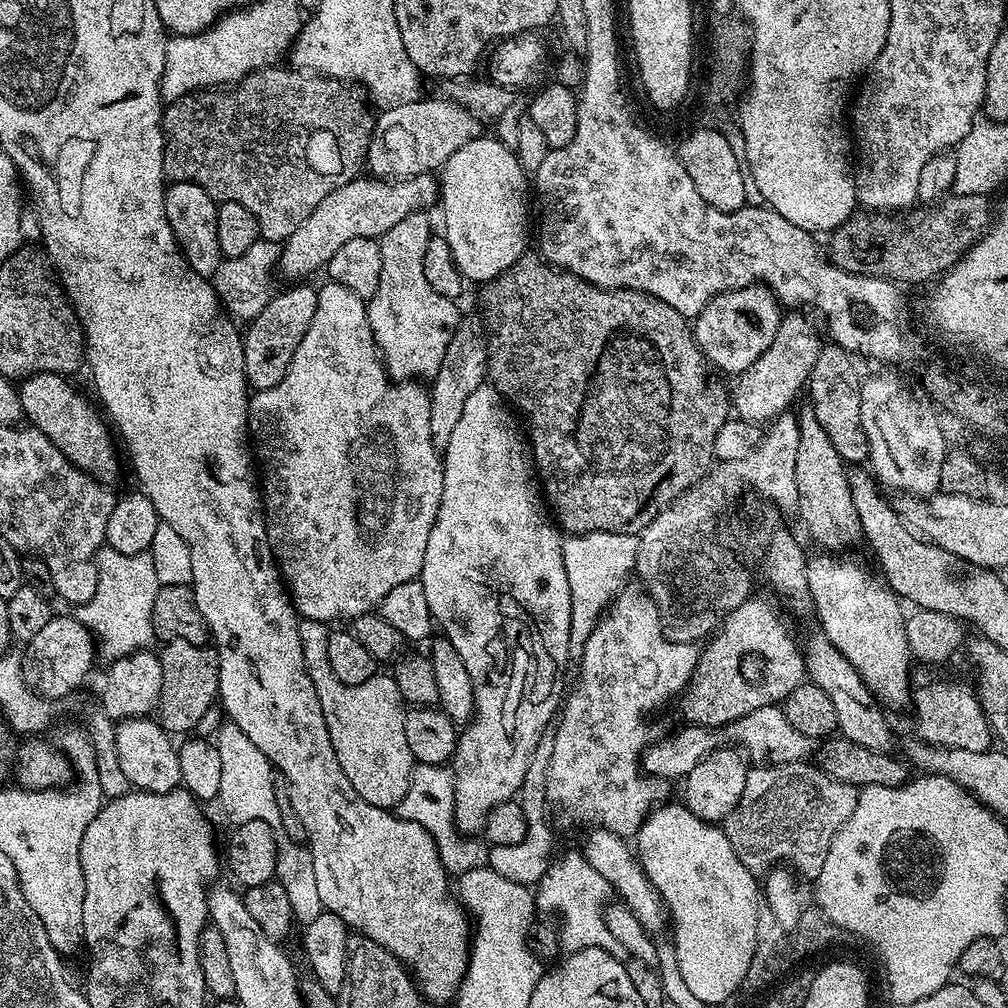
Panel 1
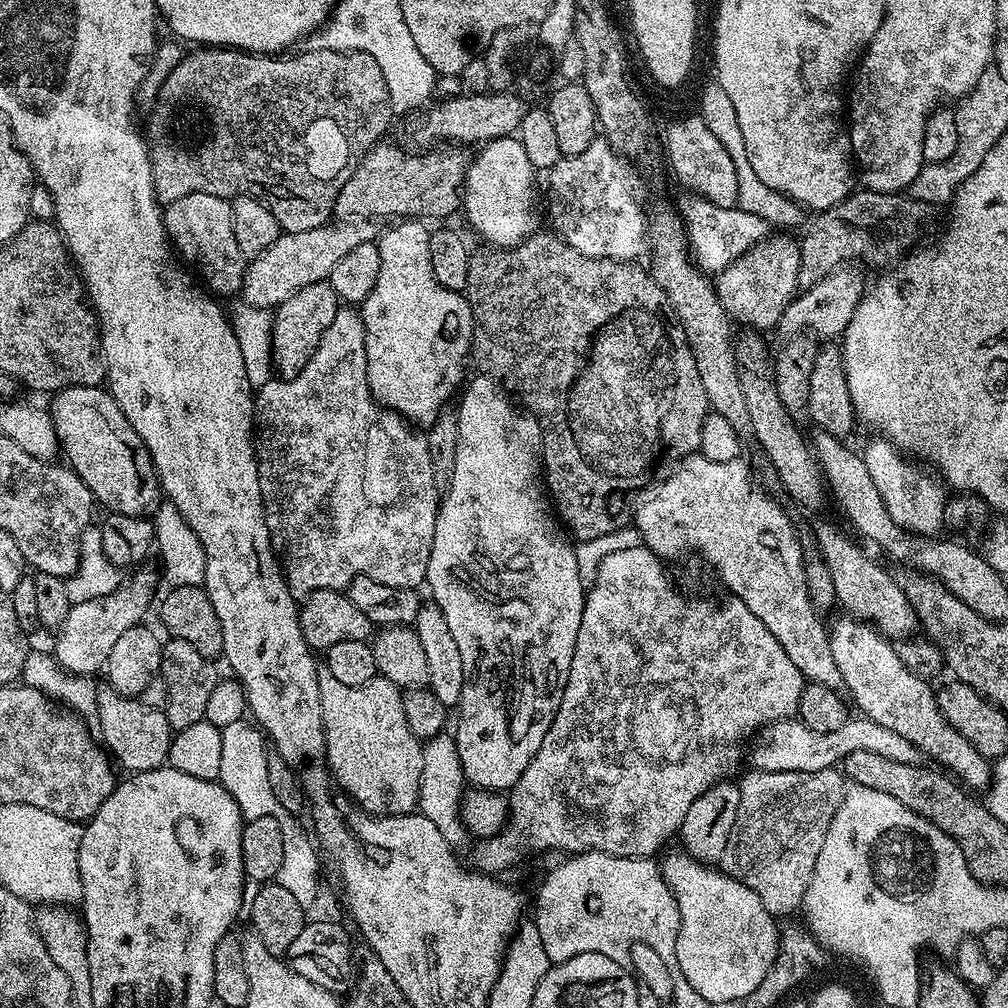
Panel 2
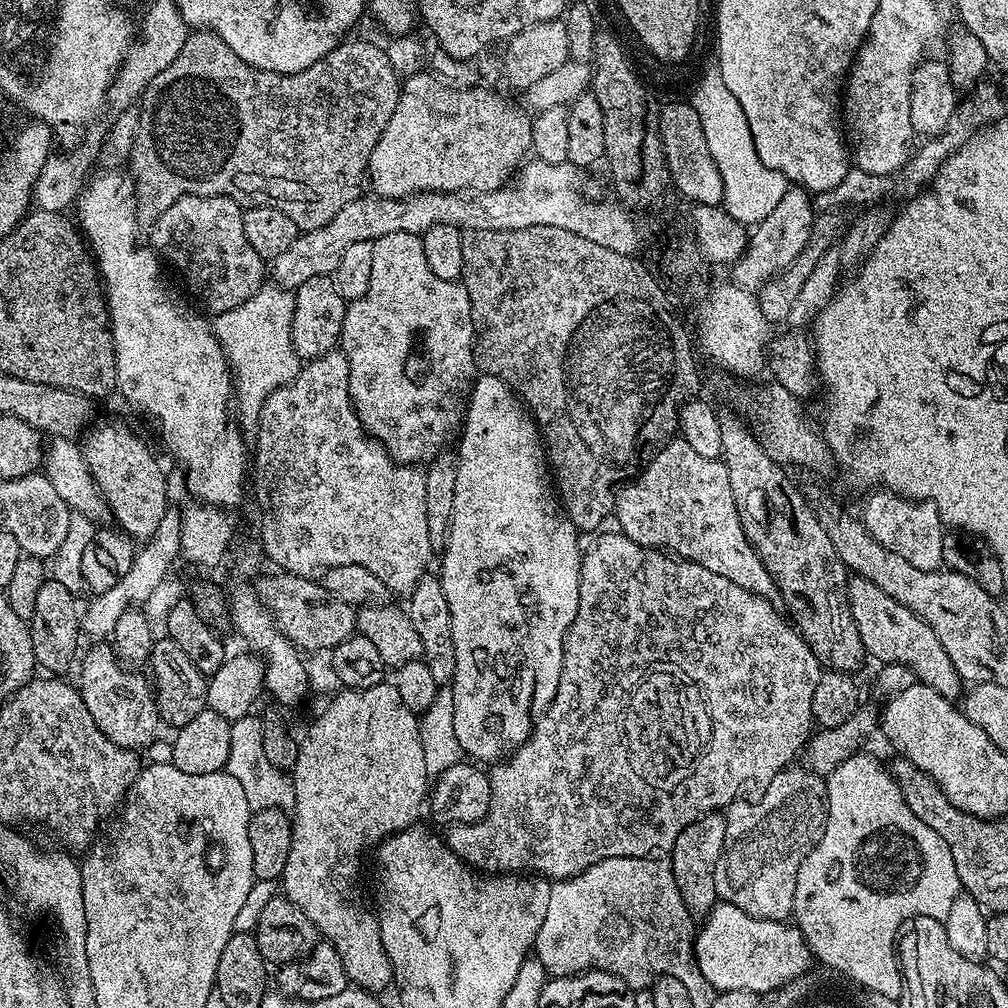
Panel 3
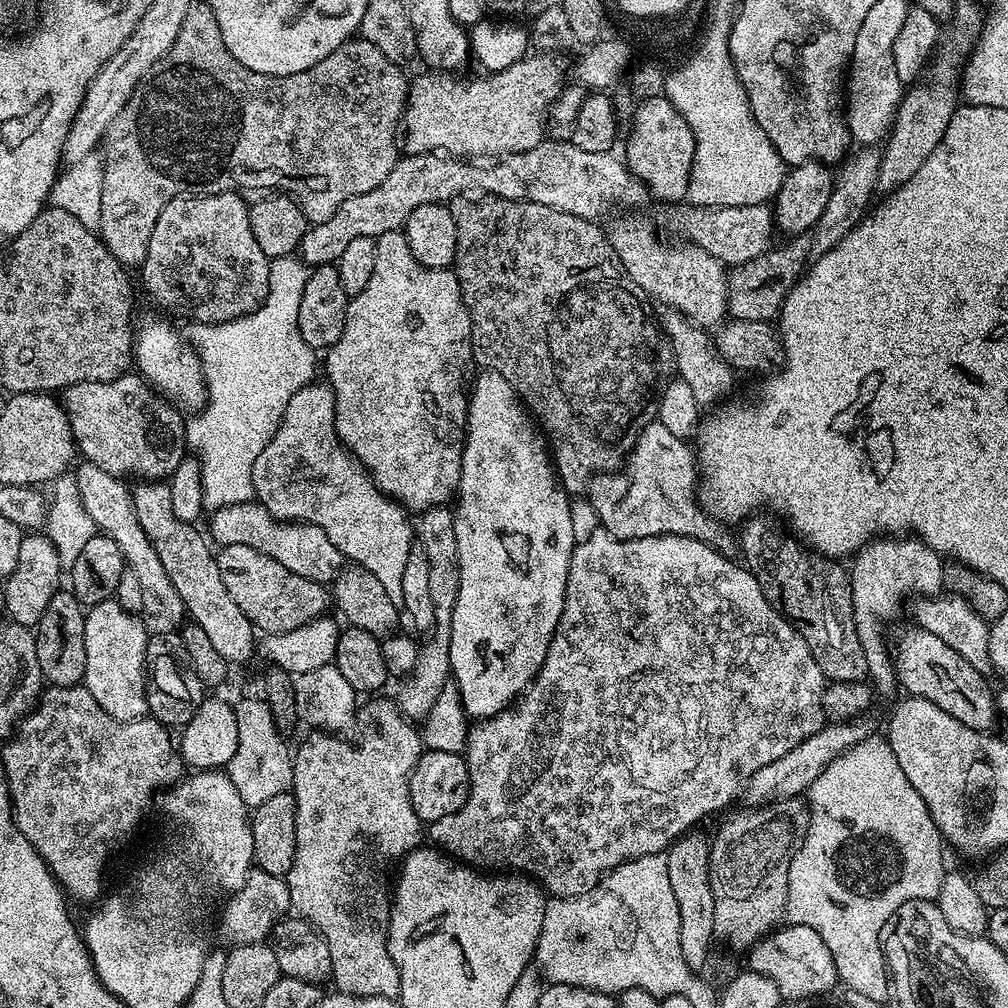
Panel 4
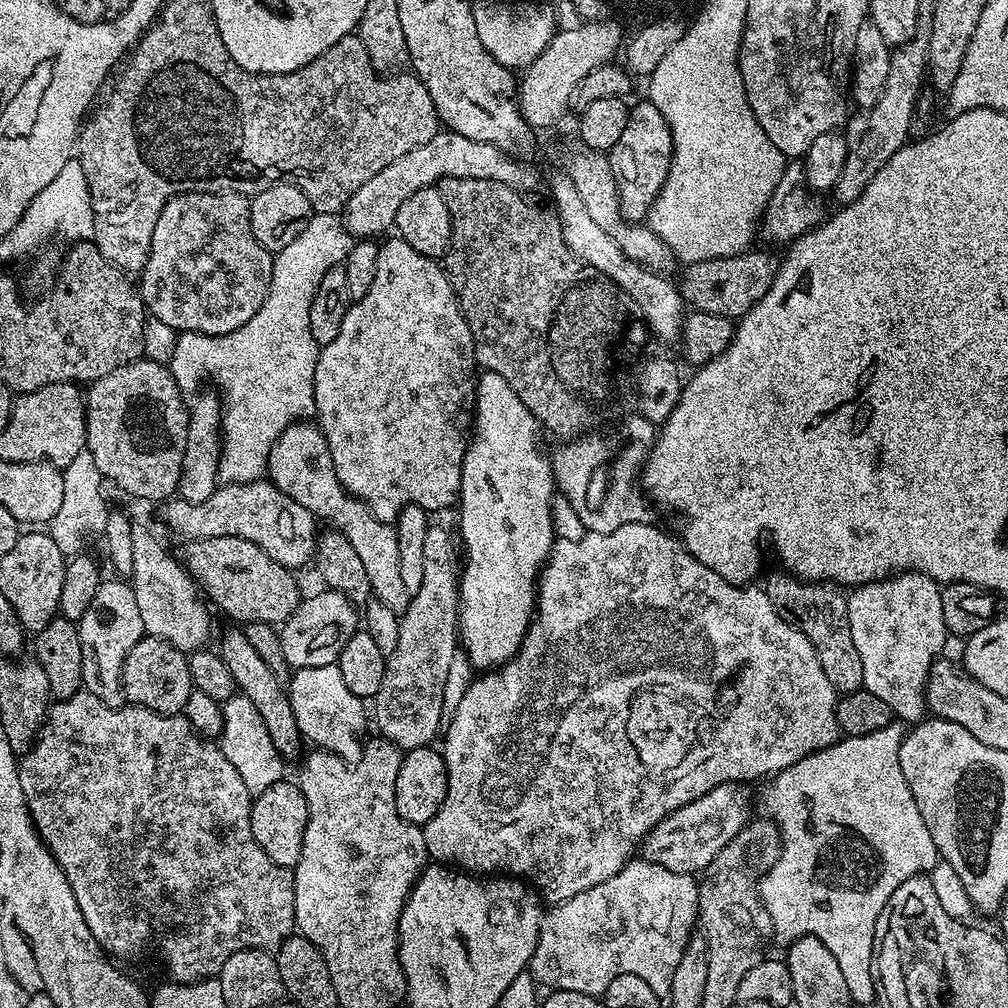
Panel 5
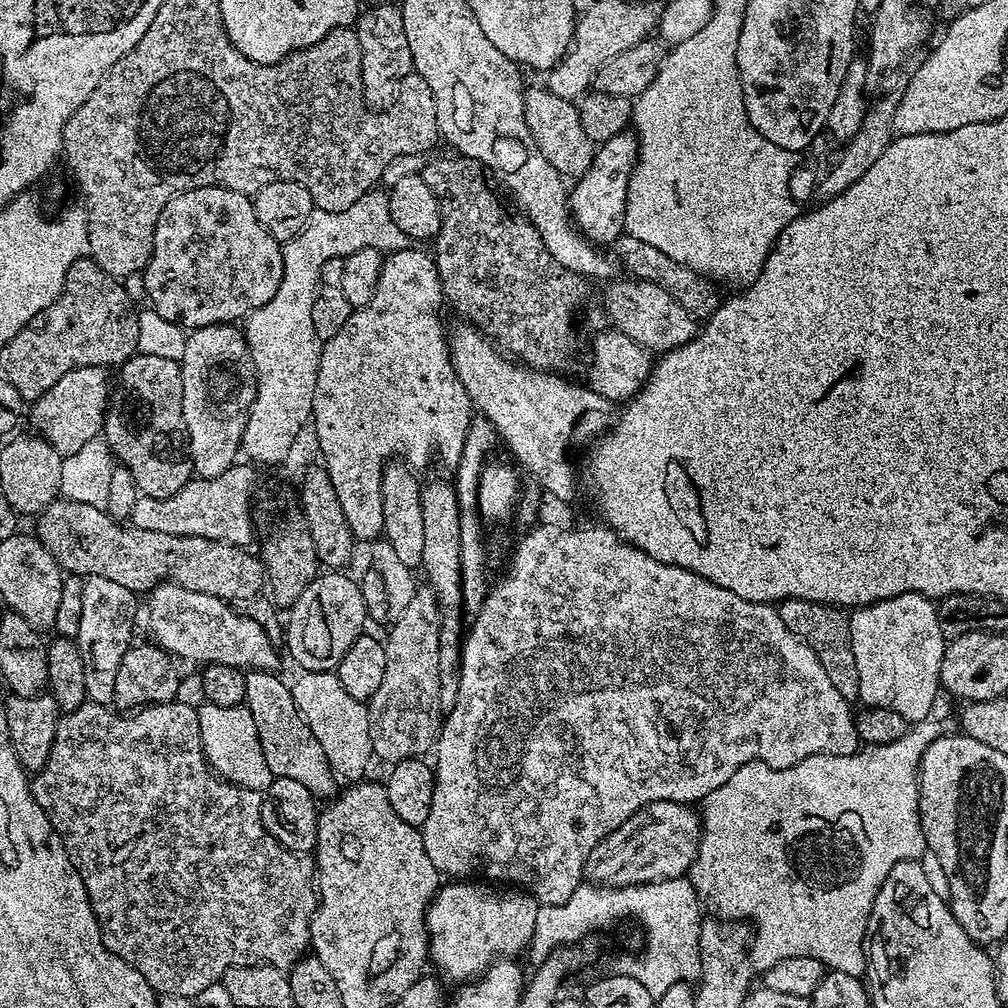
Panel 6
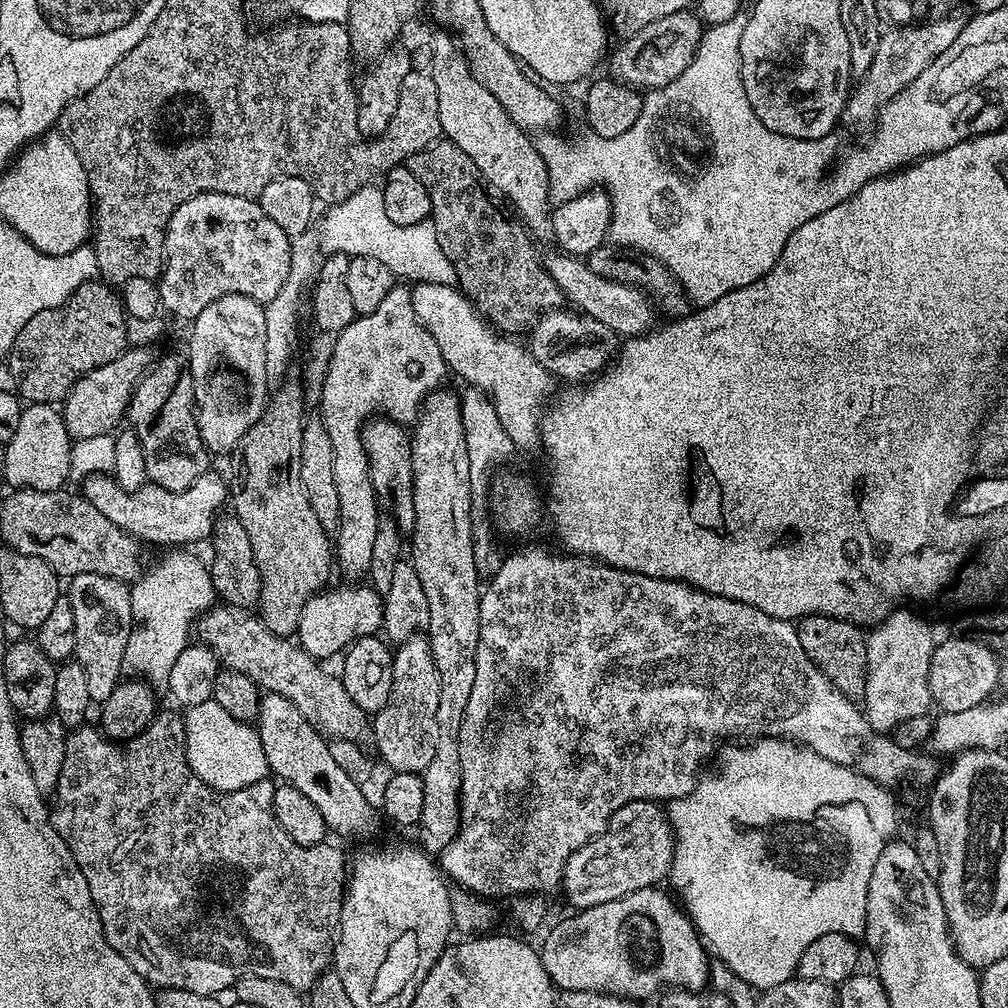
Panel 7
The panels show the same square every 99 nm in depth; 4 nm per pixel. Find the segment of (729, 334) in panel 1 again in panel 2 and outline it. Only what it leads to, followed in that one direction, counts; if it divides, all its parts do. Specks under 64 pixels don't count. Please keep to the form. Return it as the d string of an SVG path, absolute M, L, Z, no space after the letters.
M769 234L759 240L744 256L715 273L714 287L724 313L733 321L752 328L776 328L783 312L797 295L800 246L788 236Z

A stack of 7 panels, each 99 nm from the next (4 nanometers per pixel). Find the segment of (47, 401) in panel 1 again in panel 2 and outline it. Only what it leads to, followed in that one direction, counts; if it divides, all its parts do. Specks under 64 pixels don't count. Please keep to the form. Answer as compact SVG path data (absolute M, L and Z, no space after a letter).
M70 386L60 389L51 400L52 425L63 459L86 482L93 501L109 513L148 516L157 507L156 499L161 499L160 480L142 438L107 387Z

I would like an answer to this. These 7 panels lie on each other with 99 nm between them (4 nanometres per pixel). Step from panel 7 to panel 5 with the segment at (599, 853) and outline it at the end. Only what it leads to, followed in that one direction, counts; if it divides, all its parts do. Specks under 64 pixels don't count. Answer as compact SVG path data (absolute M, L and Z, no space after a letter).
M740 782L719 784L714 786L714 790L702 794L702 798L694 798L694 802L684 804L666 818L662 818L648 831L648 835L642 841L643 859L654 862L658 866L666 866L666 870L674 870L675 872L687 872L689 874L703 872L706 866L710 866L710 862L714 862L718 850L725 848L744 829L744 825L750 819L748 792L744 788L747 787Z

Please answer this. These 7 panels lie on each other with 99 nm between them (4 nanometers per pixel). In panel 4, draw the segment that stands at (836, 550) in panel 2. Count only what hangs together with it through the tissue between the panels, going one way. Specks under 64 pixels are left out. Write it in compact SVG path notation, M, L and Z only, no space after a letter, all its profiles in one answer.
M919 626L911 627L901 634L896 648L894 644L894 663L899 687L901 689L904 687L908 696L917 696L934 702L934 706L946 710L946 714L950 714L950 718L958 718L958 722L962 722L962 726L970 726L970 730L979 732L992 730L992 727L998 724L998 700L994 692L992 696L987 682L984 681L985 673L974 670L974 666L970 666L970 662L966 662L966 658L962 658L962 654L958 654L958 650L950 650L950 646L946 646L946 642L942 642L942 638L930 634Z

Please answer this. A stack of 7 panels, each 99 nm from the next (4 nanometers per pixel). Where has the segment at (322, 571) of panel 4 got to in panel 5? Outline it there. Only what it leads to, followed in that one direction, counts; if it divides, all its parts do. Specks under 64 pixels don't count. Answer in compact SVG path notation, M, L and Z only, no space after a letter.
M267 478L245 484L220 484L206 502L191 504L172 498L163 508L165 526L184 536L185 541L223 536L246 538L246 542L254 542L258 550L270 554L274 562L289 570L297 570L303 564L311 565L316 555L316 517L306 510L306 506L298 506L294 498L282 494L282 490L275 488Z

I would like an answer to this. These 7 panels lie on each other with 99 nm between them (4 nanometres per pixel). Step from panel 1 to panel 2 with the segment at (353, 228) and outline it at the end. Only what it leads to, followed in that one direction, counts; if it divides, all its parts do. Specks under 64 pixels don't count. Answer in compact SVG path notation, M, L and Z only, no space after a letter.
M381 142L375 144L362 162L350 174L346 186L336 199L335 215L340 218L377 218L376 216L396 216L392 218L429 218L428 216L448 216L462 204L462 185L469 166L469 157L464 157L459 147L448 146L445 152L428 152L419 156L416 152L403 152L396 144Z

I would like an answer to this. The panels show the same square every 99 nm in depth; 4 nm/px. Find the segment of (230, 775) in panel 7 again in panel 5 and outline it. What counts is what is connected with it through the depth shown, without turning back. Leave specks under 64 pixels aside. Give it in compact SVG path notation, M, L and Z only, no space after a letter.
M237 694L223 701L218 747L226 758L230 758L248 792L261 792L266 790L266 786L274 786L274 782L285 779L285 759L280 757L278 750L274 750L274 742L270 742L270 734L266 734L266 726L250 698Z

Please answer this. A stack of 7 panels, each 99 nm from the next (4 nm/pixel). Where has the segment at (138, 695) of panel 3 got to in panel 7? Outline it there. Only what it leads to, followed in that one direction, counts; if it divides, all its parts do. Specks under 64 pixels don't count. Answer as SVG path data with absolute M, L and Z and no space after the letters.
M78 574L67 581L66 598L70 602L70 610L74 610L75 659L80 661L82 670L86 670L86 683L90 690L90 698L94 702L102 702L110 698L110 694L114 694L117 684L122 679L126 642L134 631L132 594L129 585L123 580L115 580L106 574Z

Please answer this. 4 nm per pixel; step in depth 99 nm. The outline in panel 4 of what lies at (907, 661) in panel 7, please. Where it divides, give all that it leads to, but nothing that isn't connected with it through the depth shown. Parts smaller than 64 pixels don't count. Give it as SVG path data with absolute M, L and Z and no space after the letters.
M876 538L856 553L850 564L852 577L852 605L854 622L862 650L866 654L866 666L871 683L877 689L896 688L898 679L893 653L884 645L880 633L880 620L888 620L900 612L900 599L911 592L924 596L937 595L943 589L942 574L945 561L939 552L919 538Z

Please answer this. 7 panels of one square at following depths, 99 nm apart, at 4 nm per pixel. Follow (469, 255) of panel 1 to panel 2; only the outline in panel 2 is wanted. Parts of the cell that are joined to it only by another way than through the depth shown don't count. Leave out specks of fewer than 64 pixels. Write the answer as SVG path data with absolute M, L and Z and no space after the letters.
M503 136L500 139L487 141L478 151L479 154L469 161L462 185L462 212L465 212L469 224L477 234L491 247L503 250L511 248L528 236L539 231L540 212L542 216L542 196L538 194L536 186L536 169L526 155L519 137Z

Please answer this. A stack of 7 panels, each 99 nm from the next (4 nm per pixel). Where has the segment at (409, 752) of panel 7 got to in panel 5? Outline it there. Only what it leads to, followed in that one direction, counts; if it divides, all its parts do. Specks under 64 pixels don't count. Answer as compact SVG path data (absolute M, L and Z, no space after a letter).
M436 522L429 523L426 530L426 538L424 539L424 568L422 577L422 586L418 586L418 590L411 593L408 601L408 609L400 616L400 625L398 626L398 646L394 646L394 650L385 659L384 662L384 677L382 678L382 686L378 690L378 694L374 697L376 704L376 724L380 727L379 735L396 745L401 750L409 748L427 748L433 743L432 739L437 736L442 728L442 721L445 719L443 712L443 686L446 683L446 674L449 673L449 663L451 655L458 649L458 613L460 610L460 578L458 575L458 548L452 545L452 536L443 528L442 525Z

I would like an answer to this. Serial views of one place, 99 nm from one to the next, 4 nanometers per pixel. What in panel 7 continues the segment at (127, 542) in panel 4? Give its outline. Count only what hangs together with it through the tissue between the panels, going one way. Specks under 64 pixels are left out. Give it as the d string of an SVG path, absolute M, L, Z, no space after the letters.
M213 606L198 621L198 636L226 668L246 674L264 692L282 694L290 698L298 710L325 737L348 743L363 742L370 736L370 716L346 694L346 686L339 675L331 676L319 659L309 655L291 639L274 634L260 620L259 615L231 606Z

